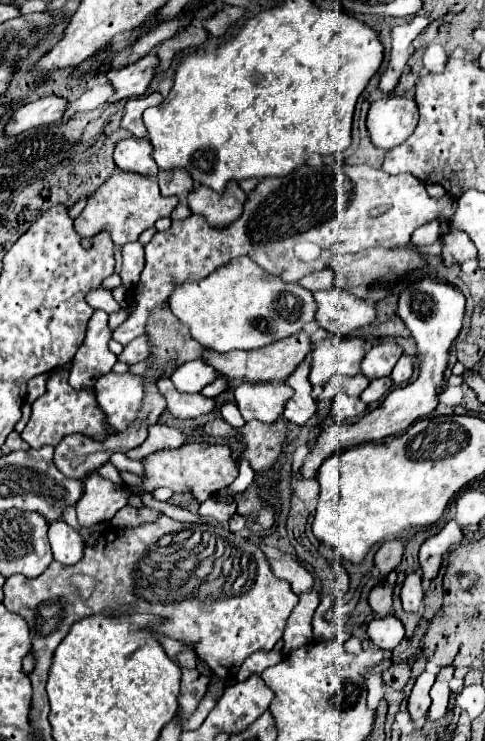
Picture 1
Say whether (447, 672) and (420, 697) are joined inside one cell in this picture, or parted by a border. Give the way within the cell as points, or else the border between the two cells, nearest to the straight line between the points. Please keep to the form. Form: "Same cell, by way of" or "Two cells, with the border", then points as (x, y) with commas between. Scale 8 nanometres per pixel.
Two cells, with the border (427, 717), (428, 711), (431, 707), (430, 691), (432, 685), (435, 683), (435, 676)

